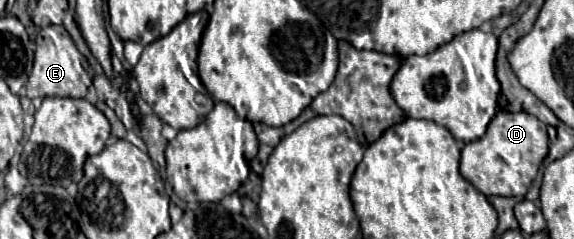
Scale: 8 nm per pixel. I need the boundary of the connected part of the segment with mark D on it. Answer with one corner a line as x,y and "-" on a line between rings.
499,111
485,137
471,141
461,151
461,175
473,183
483,195
501,195
501,197
519,197
523,199
535,179
541,161
547,157
549,139
545,125
529,113
509,113

